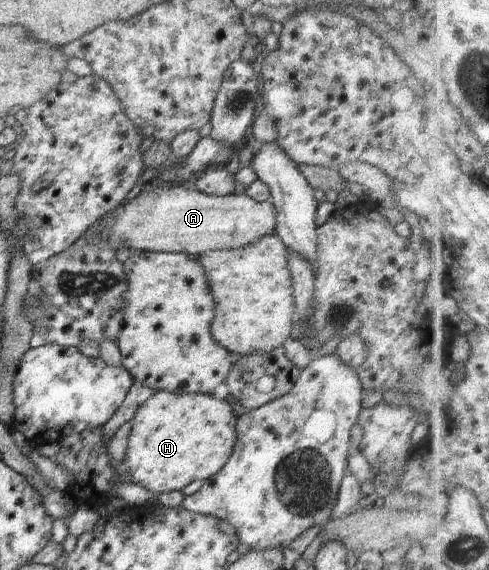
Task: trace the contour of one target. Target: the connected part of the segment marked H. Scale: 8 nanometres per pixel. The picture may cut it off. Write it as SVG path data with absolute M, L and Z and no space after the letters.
M158 391L138 407L131 421L132 430L122 464L129 470L134 483L156 495L181 491L194 480L213 477L228 462L237 441L237 417L232 407L226 400L217 400L206 393L180 395L178 392Z

